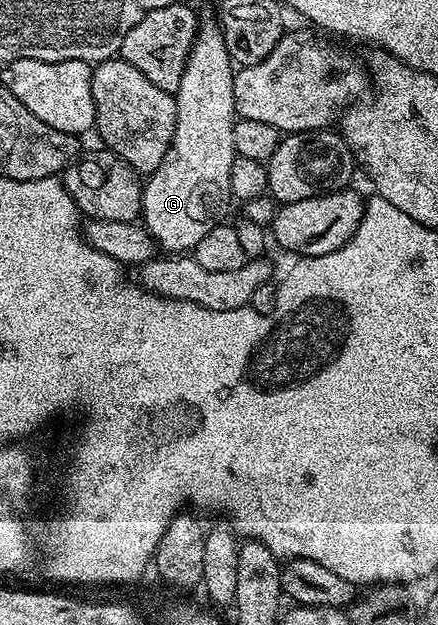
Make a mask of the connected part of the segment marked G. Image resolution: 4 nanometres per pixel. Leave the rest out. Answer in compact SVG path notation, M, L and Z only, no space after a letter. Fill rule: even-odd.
M216 19L202 23L196 29L193 44L189 47L189 57L183 70L183 78L179 82L179 90L175 93L177 117L175 118L175 134L171 138L171 146L167 154L163 154L163 162L154 172L148 173L141 194L141 216L145 229L153 235L158 249L166 248L169 254L188 253L213 227L222 223L225 211L231 205L229 183L231 182L231 162L234 158L233 126L239 117L235 106L235 90L233 78L235 65L229 57L227 42L221 33L221 26Z

